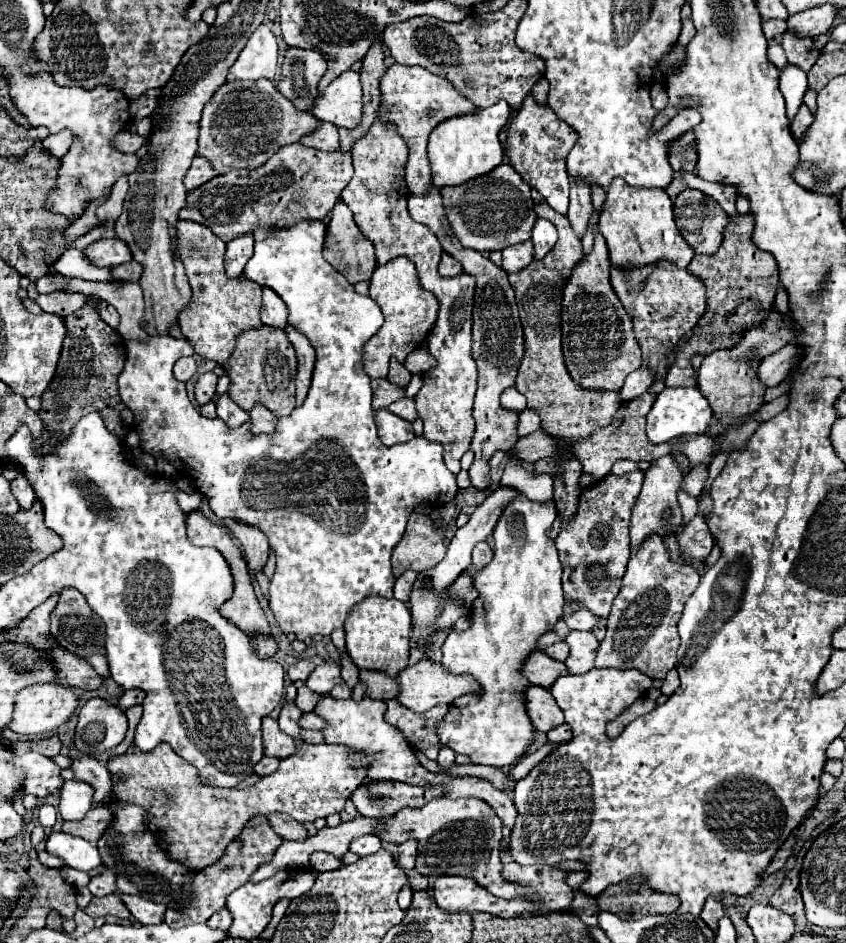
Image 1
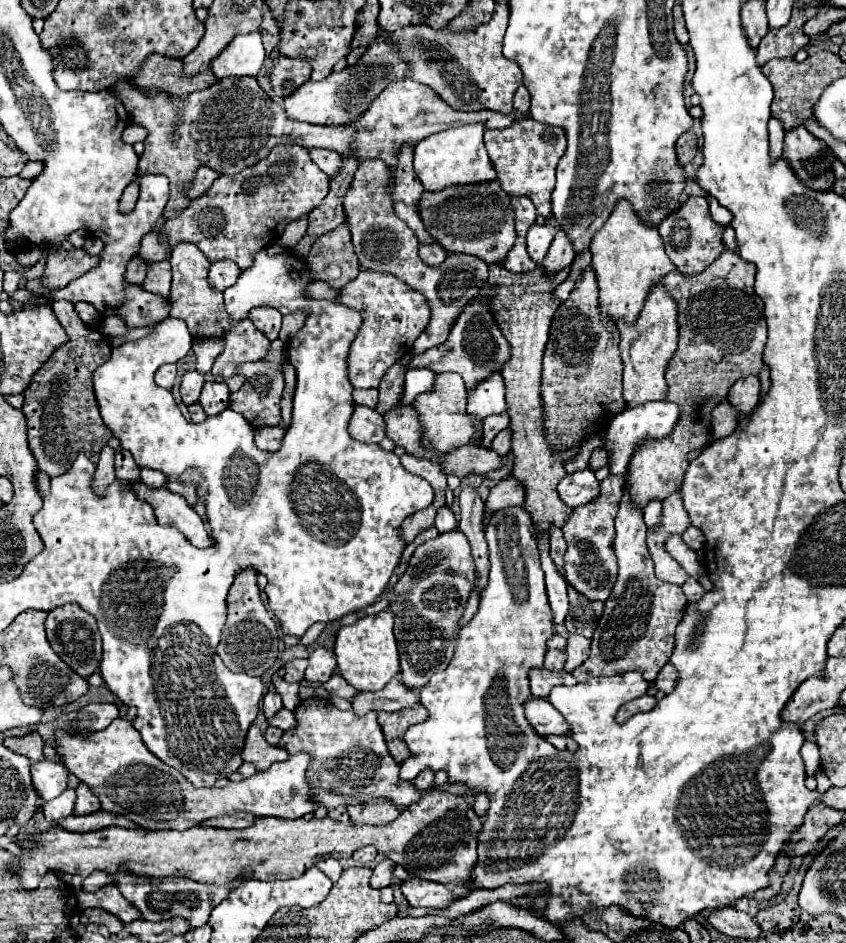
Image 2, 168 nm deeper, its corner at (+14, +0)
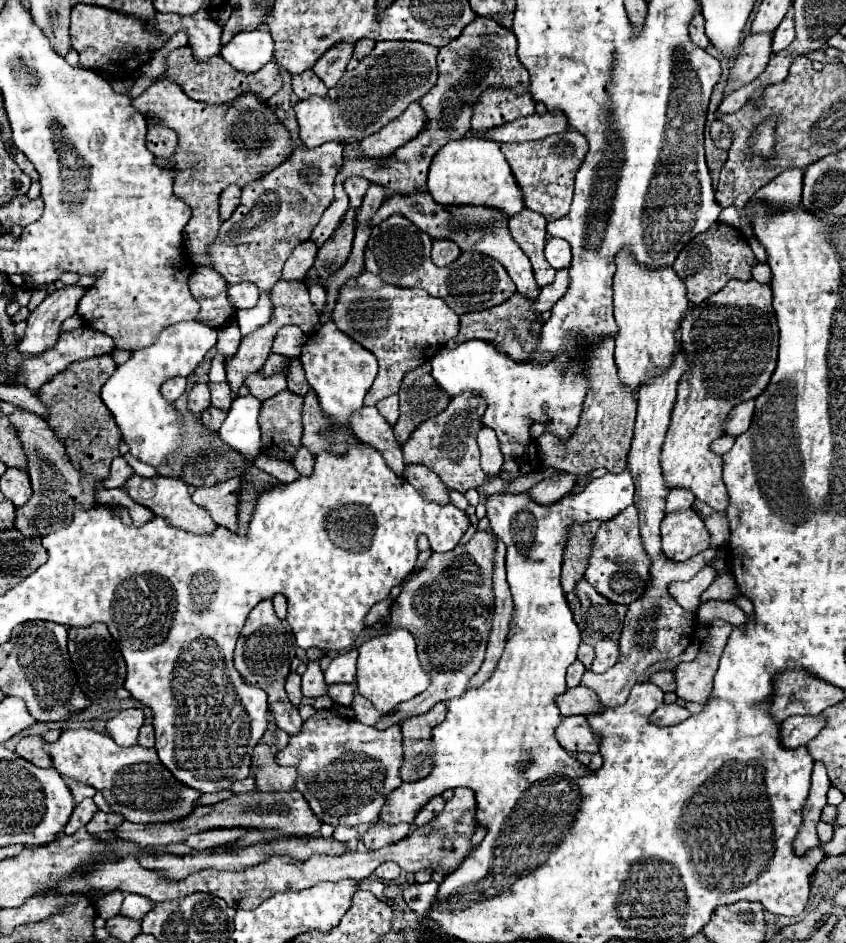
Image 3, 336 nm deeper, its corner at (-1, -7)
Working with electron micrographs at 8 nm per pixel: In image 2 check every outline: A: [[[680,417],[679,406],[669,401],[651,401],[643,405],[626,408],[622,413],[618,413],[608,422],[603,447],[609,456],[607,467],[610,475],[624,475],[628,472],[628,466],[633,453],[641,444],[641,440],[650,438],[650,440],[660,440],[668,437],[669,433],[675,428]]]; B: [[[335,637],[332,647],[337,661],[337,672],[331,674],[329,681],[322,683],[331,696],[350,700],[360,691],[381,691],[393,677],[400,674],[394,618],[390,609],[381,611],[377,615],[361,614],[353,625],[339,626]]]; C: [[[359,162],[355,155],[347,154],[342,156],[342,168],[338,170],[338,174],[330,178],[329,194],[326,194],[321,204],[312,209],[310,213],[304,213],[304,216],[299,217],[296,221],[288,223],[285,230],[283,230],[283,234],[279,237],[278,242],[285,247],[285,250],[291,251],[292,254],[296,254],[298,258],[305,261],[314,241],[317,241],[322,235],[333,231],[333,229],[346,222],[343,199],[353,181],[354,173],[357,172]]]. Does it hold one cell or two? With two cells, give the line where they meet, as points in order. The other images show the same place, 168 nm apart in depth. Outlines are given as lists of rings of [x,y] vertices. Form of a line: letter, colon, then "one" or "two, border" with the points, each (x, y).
A: one
B: two, border (337, 672), (347, 681), (357, 691)
C: two, border (310, 213), (307, 217), (308, 223), (305, 233), (291, 250)

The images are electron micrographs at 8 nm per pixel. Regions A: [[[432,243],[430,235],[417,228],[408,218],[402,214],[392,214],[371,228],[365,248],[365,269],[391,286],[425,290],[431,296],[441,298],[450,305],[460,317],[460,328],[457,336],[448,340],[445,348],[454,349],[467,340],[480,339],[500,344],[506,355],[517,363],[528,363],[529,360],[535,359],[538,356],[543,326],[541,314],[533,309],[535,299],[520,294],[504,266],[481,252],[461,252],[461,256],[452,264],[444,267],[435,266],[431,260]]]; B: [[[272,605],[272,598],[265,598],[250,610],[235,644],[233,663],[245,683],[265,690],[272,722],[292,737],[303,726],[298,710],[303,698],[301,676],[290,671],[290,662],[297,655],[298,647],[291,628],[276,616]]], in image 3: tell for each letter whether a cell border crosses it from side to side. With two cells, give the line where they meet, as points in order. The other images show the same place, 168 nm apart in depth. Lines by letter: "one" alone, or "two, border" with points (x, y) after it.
A: two, border (517, 291), (498, 305), (464, 313), (460, 317)
B: two, border (290, 672), (285, 679), (284, 689), (288, 700), (297, 707)

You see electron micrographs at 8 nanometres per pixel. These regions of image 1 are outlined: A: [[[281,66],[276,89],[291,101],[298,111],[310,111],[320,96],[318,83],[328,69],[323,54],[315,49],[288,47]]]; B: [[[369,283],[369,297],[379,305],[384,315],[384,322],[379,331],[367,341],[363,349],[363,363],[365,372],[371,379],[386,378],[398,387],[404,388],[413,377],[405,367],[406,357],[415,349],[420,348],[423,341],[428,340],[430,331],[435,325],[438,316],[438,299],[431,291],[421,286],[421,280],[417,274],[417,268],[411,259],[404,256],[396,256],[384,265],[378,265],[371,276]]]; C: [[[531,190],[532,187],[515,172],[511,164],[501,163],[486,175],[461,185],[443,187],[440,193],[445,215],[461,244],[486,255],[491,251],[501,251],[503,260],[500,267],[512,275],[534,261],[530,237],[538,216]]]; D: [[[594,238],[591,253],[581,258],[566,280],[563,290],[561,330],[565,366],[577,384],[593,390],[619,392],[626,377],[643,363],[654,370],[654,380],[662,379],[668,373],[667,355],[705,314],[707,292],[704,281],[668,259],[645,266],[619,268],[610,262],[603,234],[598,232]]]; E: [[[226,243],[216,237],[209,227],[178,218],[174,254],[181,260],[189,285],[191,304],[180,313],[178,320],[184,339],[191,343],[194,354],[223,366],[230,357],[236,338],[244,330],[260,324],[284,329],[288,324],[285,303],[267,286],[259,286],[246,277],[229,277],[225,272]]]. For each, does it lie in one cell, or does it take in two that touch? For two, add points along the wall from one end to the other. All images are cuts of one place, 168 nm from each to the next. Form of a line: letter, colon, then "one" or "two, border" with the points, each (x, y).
A: one
B: two, border (403, 364), (393, 359), (389, 363), (386, 377)
C: two, border (529, 240), (511, 244), (501, 251)
D: two, border (612, 264), (609, 267), (609, 281), (616, 297), (630, 316), (643, 362)
E: two, border (262, 286), (259, 310), (261, 322)

